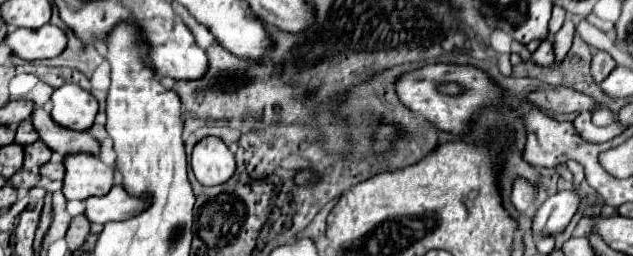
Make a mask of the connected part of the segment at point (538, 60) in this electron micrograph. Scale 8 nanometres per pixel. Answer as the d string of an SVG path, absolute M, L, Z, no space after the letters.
M546 39L544 43L540 43L540 47L532 53L532 61L540 67L548 67L554 61L554 53L552 53L552 41Z

